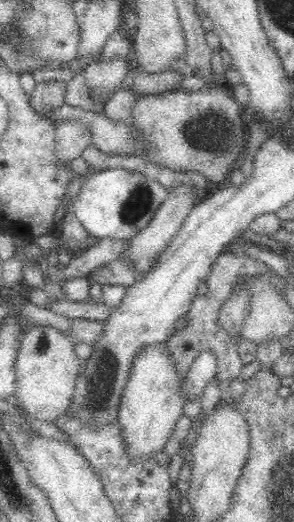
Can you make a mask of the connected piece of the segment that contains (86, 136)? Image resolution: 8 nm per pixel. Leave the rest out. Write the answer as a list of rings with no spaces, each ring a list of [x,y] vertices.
[[[61,121],[55,126],[56,157],[60,163],[71,166],[72,161],[79,158],[85,149],[92,144],[92,134],[88,125],[80,121]]]

